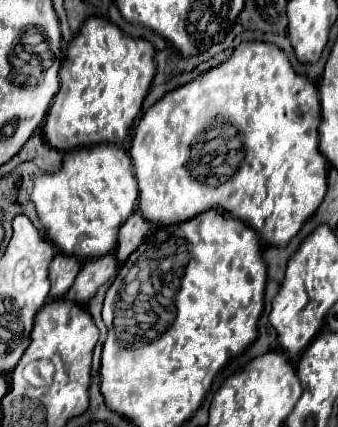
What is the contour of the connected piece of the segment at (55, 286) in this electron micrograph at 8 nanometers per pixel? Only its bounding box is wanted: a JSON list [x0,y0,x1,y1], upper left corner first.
[50,253,80,299]

